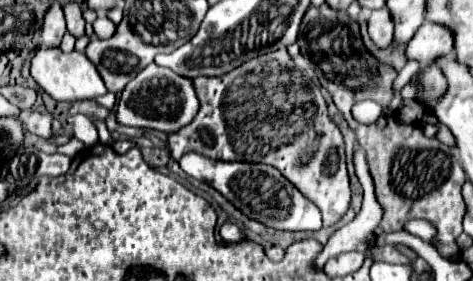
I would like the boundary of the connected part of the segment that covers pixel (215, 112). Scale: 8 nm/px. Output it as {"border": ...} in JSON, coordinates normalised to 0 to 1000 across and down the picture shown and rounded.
{"border":[[[584,178],[584,192],[545,199],[533,221],[457,278],[423,270],[410,278],[414,335],[423,349],[423,391],[414,420],[376,463],[376,477],[355,484],[359,548],[368,569],[381,569],[397,541],[427,548],[452,569],[520,569],[520,577],[550,577],[571,584],[622,662],[664,719],[677,754],[685,804],[710,797],[740,733],[740,648],[732,612],[732,562],[727,562],[727,498],[715,448],[693,420],[685,342],[664,292],[643,270],[626,228],[613,214],[605,178]]]}

